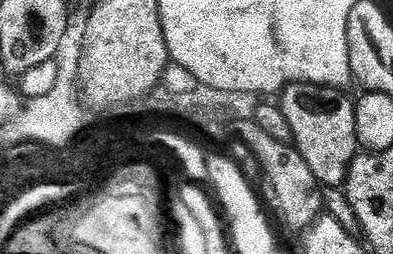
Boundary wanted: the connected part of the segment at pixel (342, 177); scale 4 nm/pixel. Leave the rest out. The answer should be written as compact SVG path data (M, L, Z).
M293 83L281 92L282 115L286 118L289 138L304 157L316 181L326 189L338 189L345 184L352 161L360 153L356 137L355 100L345 99L343 92L331 87L317 87L311 83Z

